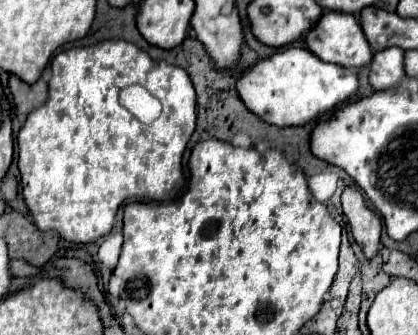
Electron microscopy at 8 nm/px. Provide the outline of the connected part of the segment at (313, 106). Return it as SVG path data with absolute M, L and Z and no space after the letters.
M290 46L290 48L278 50L270 58L262 58L254 66L246 68L236 78L236 90L252 114L256 114L260 120L264 120L268 124L282 128L282 126L302 126L310 120L316 120L320 114L334 110L336 106L340 106L342 102L346 102L350 96L356 94L358 78L354 72L346 72L346 68L342 68L338 64L328 64L328 62L318 60L318 56L314 56L306 48Z

